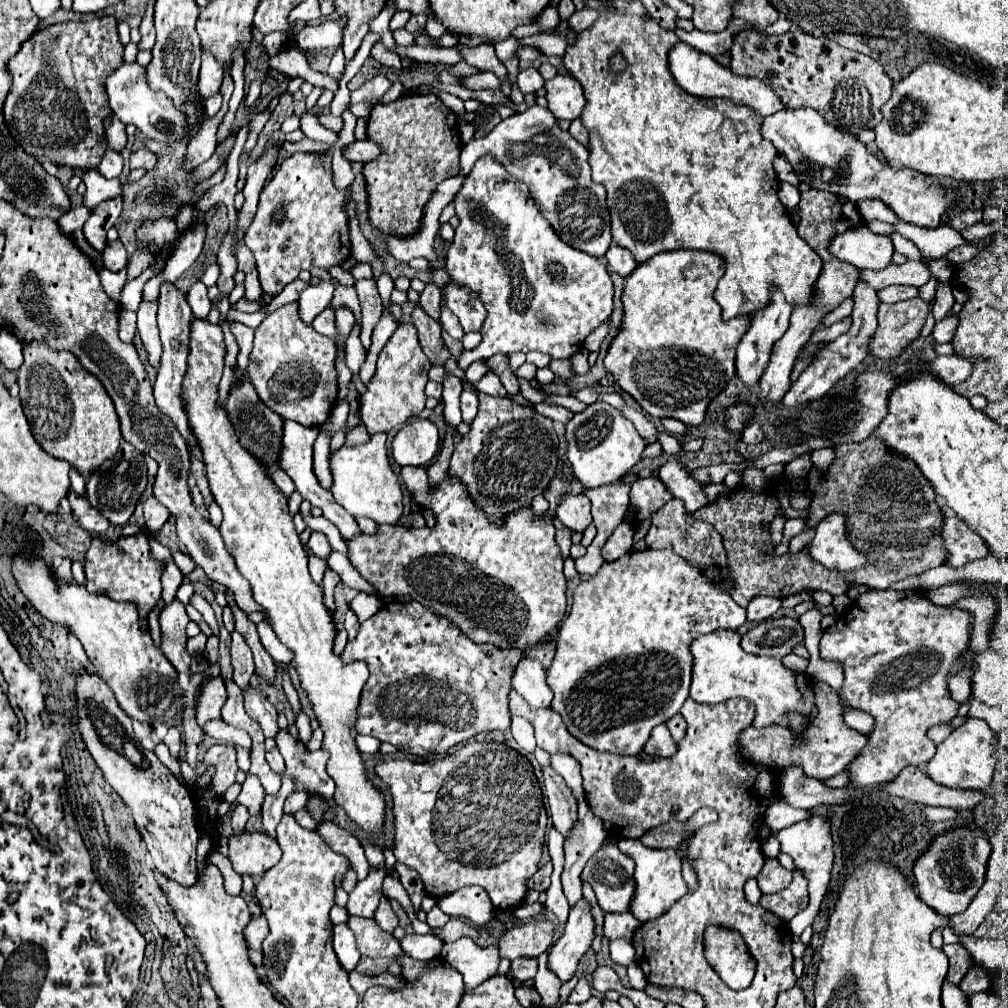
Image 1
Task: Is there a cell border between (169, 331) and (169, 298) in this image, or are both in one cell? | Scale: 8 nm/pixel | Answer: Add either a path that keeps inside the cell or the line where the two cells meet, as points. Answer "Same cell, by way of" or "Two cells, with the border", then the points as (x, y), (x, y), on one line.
Same cell, by way of (172, 314)

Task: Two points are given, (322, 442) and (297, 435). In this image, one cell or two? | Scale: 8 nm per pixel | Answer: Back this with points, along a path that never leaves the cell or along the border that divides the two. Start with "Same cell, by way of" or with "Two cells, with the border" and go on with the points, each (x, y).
Two cells, with the border (321, 431), (318, 434), (316, 441), (314, 442), (313, 467), (314, 472), (318, 477), (318, 482), (320, 482), (321, 484), (321, 487), (331, 489)

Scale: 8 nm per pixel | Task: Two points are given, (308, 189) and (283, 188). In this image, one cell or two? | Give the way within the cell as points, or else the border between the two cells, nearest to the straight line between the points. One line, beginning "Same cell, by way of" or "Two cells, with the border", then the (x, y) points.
Same cell, by way of (308, 188), (304, 174), (296, 171)

